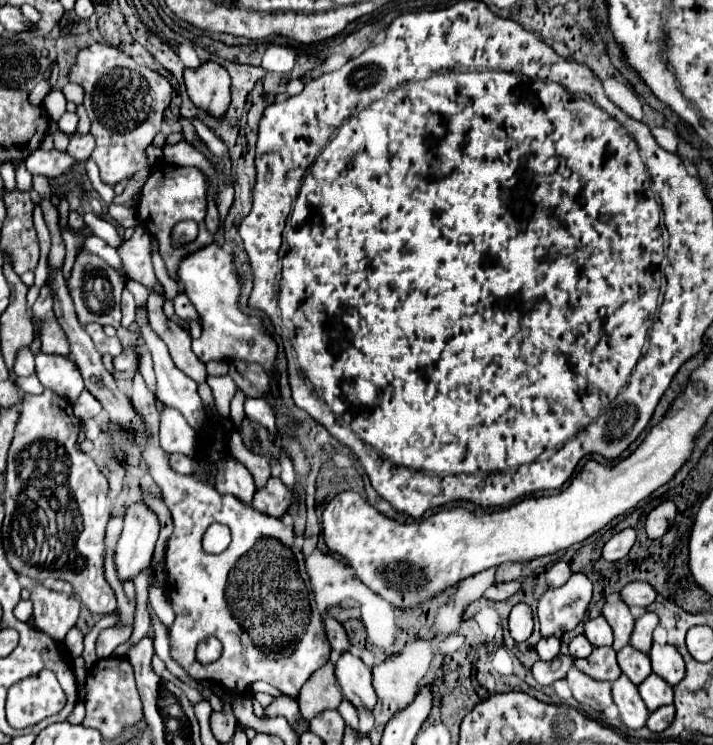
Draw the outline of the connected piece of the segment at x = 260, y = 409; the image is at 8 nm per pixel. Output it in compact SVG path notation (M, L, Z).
M245 399L245 415L257 423L261 423L263 427L267 427L269 431L275 431L275 413L269 407L269 403L265 399Z

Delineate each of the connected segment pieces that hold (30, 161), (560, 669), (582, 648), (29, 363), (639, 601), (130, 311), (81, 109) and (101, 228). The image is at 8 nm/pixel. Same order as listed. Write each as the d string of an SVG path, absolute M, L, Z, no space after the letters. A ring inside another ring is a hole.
M35 149L35 153L31 153L31 157L27 157L25 165L33 175L57 177L57 175L65 173L67 169L71 169L75 165L75 159L69 153L61 153L57 149L53 149L53 151Z
M559 655L553 661L537 661L533 665L533 677L539 685L551 685L557 679L563 679L569 671L569 667L573 665L573 659L567 655Z
M577 635L569 643L569 651L571 651L573 659L577 659L577 657L589 657L591 651L593 651L593 645L589 643L589 639L585 635Z
M23 347L21 353L15 357L15 365L13 365L13 373L15 375L33 375L35 373L35 363L33 363L33 353L29 347Z
M635 581L635 583L629 583L621 589L621 599L633 607L649 607L653 601L655 601L657 593L655 589L649 585L649 583L643 583L643 581Z
M129 291L122 293L120 308L122 312L121 325L129 327L135 321L135 299Z
M82 104L77 106L76 113L79 117L79 123L76 132L81 134L88 133L91 127L91 120L87 115L85 107Z
M87 211L85 213L85 225L89 225L91 229L93 229L93 233L97 235L97 237L101 237L103 241L107 241L111 247L119 247L119 243L123 241L121 237L119 237L119 233L117 233L117 229L109 223L109 221L105 221L105 219L101 219L101 217L97 217L93 211Z

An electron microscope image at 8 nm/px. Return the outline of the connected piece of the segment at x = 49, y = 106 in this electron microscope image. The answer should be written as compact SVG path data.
M51 91L43 101L43 107L47 109L47 113L53 121L57 121L65 113L65 105L67 105L67 101L61 91Z

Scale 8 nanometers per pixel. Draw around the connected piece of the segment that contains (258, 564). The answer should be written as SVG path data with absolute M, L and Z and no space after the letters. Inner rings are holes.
M57 269L55 273L49 273L47 285L51 285L51 291L55 297L53 311L55 311L55 317L61 325L61 329L67 333L67 341L71 345L71 359L77 363L77 367L83 375L85 389L109 413L111 423L117 423L123 429L135 433L135 445L143 453L143 459L149 463L149 473L157 481L157 485L161 487L165 505L169 507L169 511L173 515L175 531L171 535L169 549L167 549L169 579L165 585L165 589L169 591L169 601L171 601L173 611L177 615L173 629L171 629L171 655L173 655L173 659L179 661L191 677L195 677L199 681L203 677L211 679L229 693L245 693L247 687L255 681L265 681L265 683L281 689L283 693L299 693L299 689L311 677L311 673L329 661L331 647L329 647L323 623L321 623L321 613L319 613L317 603L313 599L313 591L309 587L309 577L305 571L303 553L299 547L295 547L293 529L275 517L267 517L263 513L257 513L253 507L243 505L233 495L221 495L213 485L203 483L203 481L195 479L193 475L177 475L169 467L167 455L159 447L157 439L151 439L145 433L143 419L135 413L129 395L117 387L111 373L103 367L101 355L97 353L91 337L85 333L83 325L77 321L71 295L69 295L69 289L65 285L63 271ZM211 523L225 523L231 527L231 533L233 533L231 545L219 555L205 553L201 547L201 537ZM209 635L215 635L221 641L223 653L217 661L213 661L209 665L201 665L195 659L195 647L201 639L205 639Z

